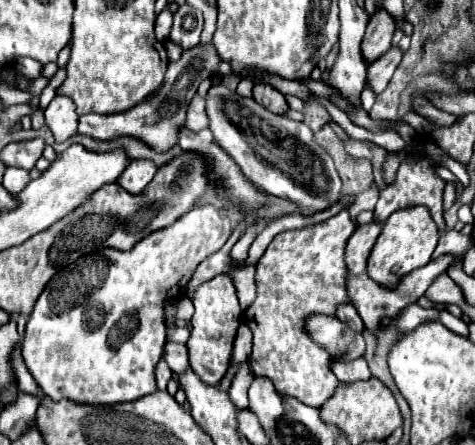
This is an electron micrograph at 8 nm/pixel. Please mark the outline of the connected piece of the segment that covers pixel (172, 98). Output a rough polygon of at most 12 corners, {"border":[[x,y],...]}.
{"border":[[183,50],[163,86],[123,113],[82,115],[77,132],[129,134],[159,152],[177,144],[191,98],[221,58]]}

